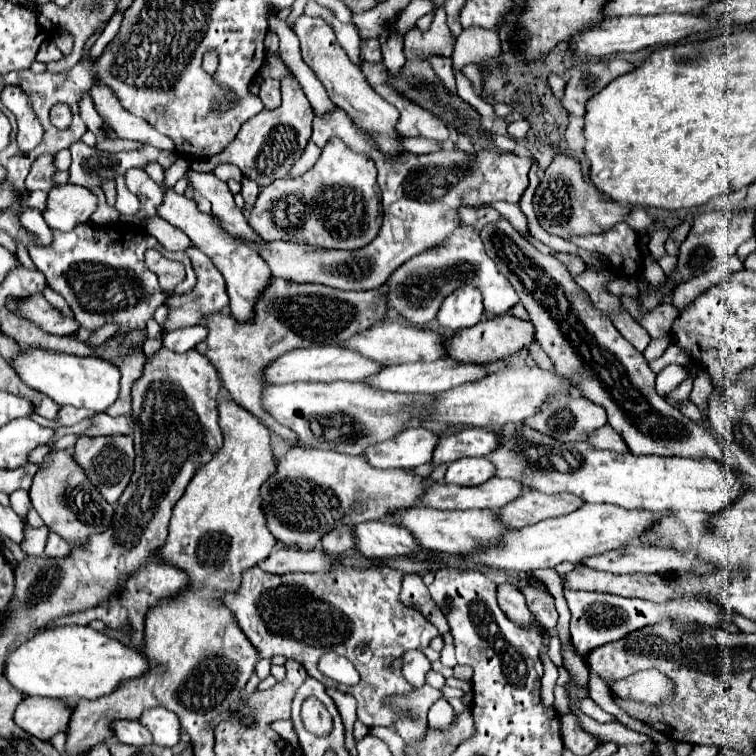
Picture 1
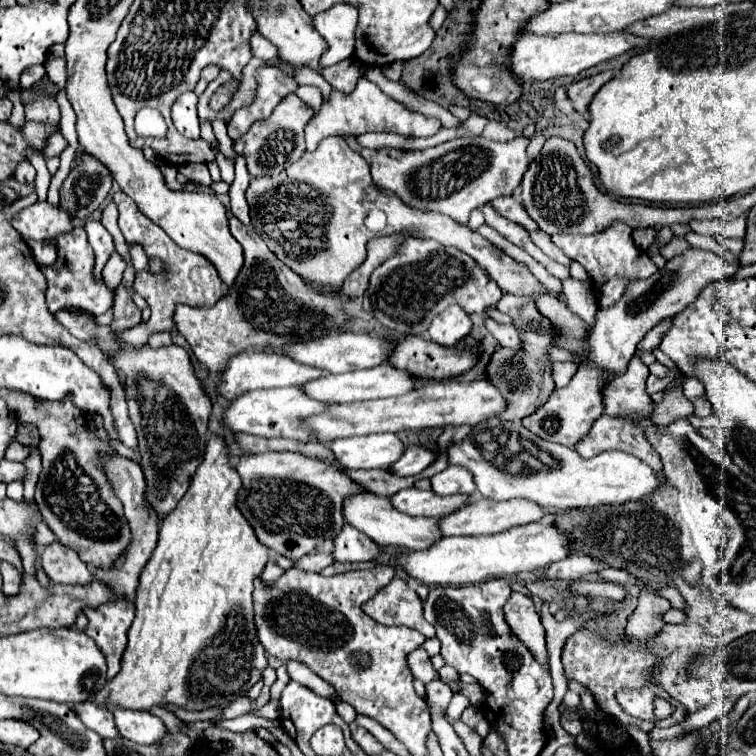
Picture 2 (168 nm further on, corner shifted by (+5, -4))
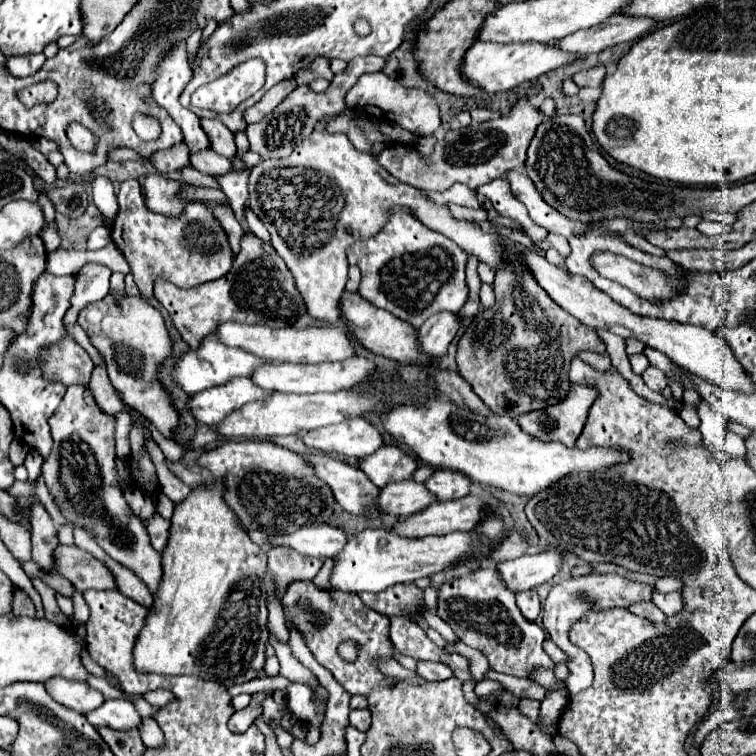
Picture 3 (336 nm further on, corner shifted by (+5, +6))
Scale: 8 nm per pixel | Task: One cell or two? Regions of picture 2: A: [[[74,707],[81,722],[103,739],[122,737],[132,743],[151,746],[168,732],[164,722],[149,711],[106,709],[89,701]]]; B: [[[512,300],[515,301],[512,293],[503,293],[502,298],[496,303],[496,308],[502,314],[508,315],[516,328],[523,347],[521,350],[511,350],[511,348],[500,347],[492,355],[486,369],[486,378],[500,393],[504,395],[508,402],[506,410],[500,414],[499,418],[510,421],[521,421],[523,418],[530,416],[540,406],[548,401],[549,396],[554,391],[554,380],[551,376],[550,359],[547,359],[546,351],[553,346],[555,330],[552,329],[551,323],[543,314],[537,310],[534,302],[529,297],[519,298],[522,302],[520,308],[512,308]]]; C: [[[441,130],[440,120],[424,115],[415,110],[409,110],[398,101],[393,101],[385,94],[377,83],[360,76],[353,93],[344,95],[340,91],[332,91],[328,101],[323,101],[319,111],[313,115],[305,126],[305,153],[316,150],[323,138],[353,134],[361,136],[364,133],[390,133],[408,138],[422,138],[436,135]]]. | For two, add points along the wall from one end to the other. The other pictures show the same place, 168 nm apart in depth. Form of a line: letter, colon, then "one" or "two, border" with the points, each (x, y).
A: two, border (112, 708), (114, 724), (121, 736)
B: one
C: one

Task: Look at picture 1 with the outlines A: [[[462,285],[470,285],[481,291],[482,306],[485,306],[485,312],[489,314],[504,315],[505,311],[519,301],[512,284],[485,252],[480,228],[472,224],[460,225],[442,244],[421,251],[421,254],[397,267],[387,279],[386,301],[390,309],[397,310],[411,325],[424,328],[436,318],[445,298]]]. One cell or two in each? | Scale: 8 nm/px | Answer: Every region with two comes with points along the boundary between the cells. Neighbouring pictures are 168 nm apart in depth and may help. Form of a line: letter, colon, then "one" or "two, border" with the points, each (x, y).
A: one

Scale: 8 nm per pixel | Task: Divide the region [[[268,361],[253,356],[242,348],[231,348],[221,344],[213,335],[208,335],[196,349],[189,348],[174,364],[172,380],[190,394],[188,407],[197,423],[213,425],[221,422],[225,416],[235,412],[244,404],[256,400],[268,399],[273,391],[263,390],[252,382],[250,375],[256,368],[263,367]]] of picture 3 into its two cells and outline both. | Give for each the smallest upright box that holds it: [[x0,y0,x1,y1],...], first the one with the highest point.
[[172,335,268,395],[187,378,272,426]]

